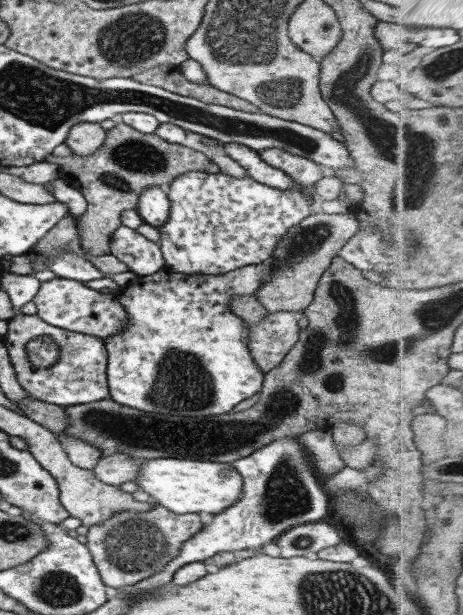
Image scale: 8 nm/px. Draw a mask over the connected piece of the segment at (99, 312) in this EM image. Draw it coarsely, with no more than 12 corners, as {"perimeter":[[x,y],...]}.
{"perimeter":[[76,280],[40,282],[31,301],[46,324],[102,341],[122,332],[115,295]]}

